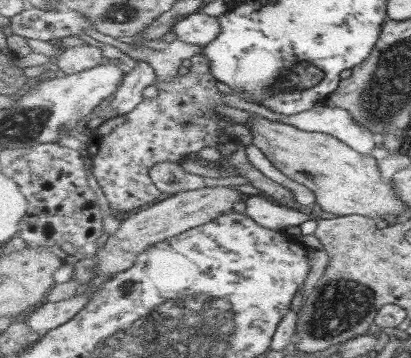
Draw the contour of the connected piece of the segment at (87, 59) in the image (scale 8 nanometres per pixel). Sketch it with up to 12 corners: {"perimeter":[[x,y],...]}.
{"perimeter":[[81,45],[61,51],[58,67],[66,76],[108,61],[101,49]]}

